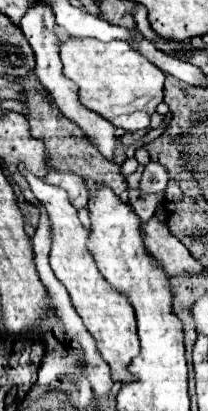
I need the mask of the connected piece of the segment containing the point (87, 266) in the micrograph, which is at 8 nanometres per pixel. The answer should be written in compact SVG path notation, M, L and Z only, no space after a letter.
M21 166L21 174L29 182L35 198L39 200L39 208L47 212L49 224L51 224L51 254L49 254L49 264L57 276L57 280L67 288L73 308L81 316L83 324L91 332L91 336L97 340L97 348L103 356L103 360L111 366L111 376L117 382L127 382L131 374L127 372L129 362L133 356L139 354L139 338L137 338L137 328L135 328L135 314L127 298L119 294L105 278L99 274L99 268L95 264L93 254L87 248L89 242L89 230L83 228L83 224L77 218L75 206L69 202L67 194L63 188L51 186L43 182L43 178L37 178L33 172L25 170Z

